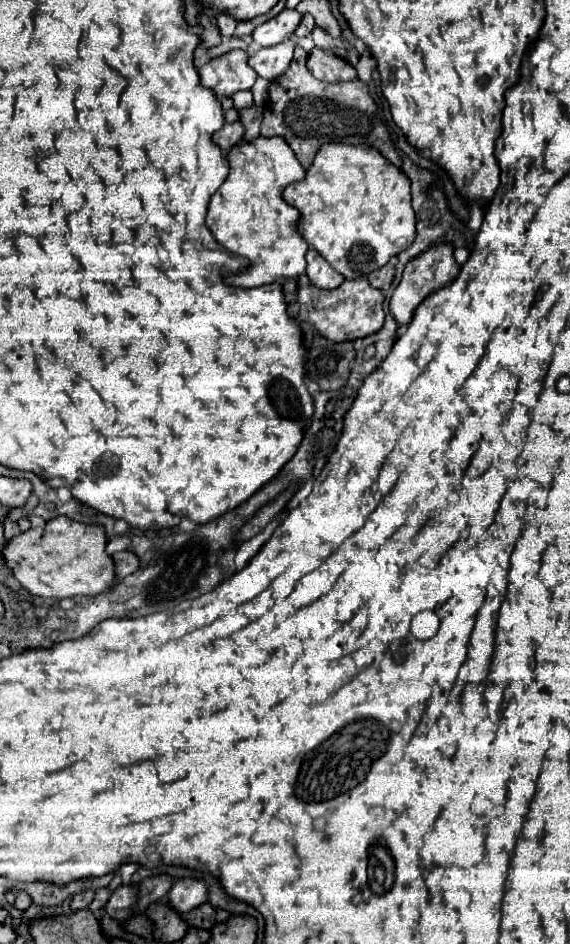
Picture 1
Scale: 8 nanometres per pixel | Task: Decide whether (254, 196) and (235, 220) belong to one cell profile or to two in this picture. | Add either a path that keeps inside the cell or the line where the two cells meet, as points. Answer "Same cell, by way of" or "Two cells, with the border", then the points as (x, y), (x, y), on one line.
Same cell, by way of (249, 211)

